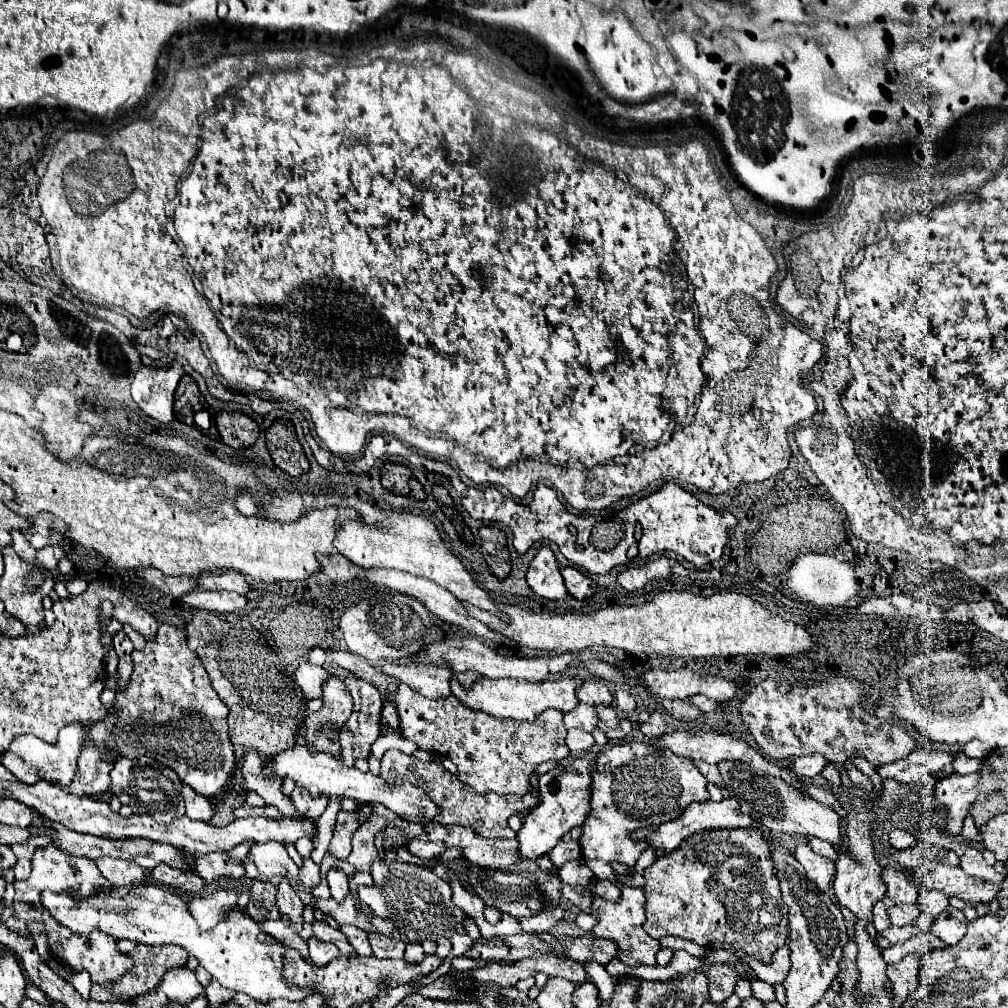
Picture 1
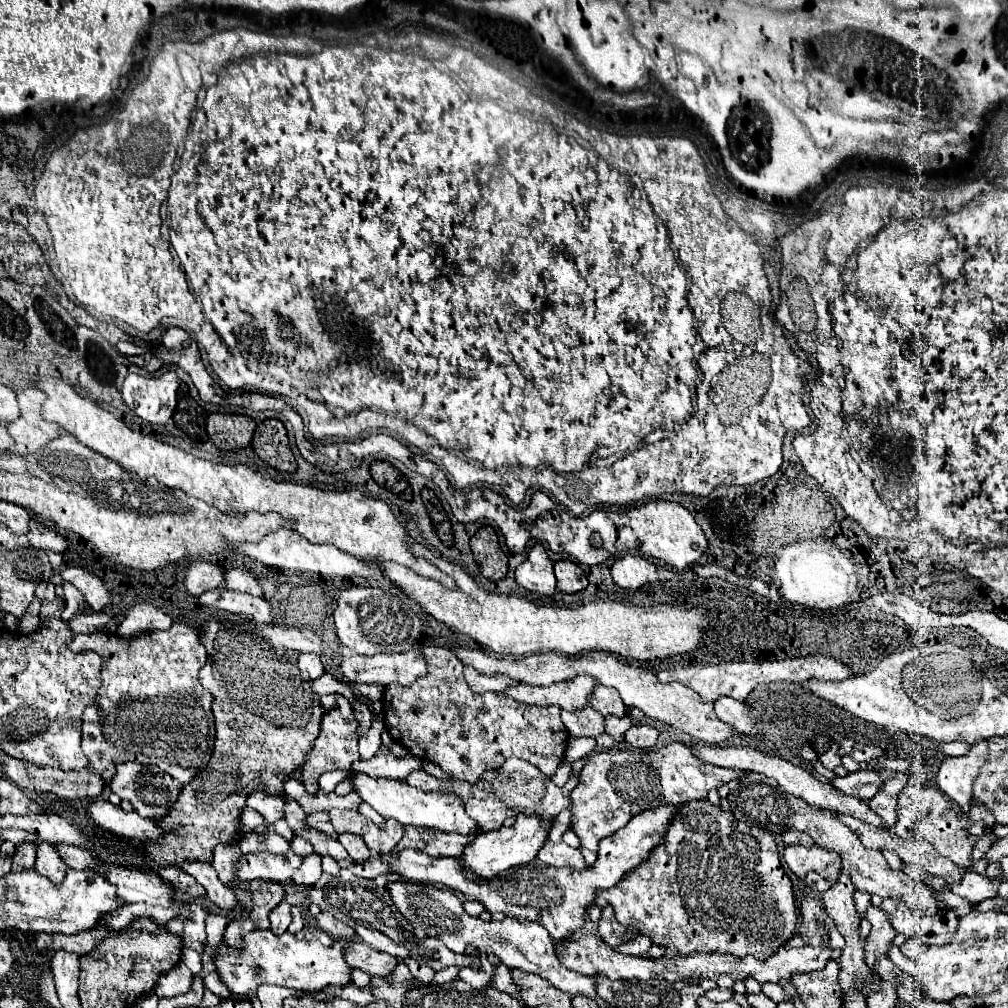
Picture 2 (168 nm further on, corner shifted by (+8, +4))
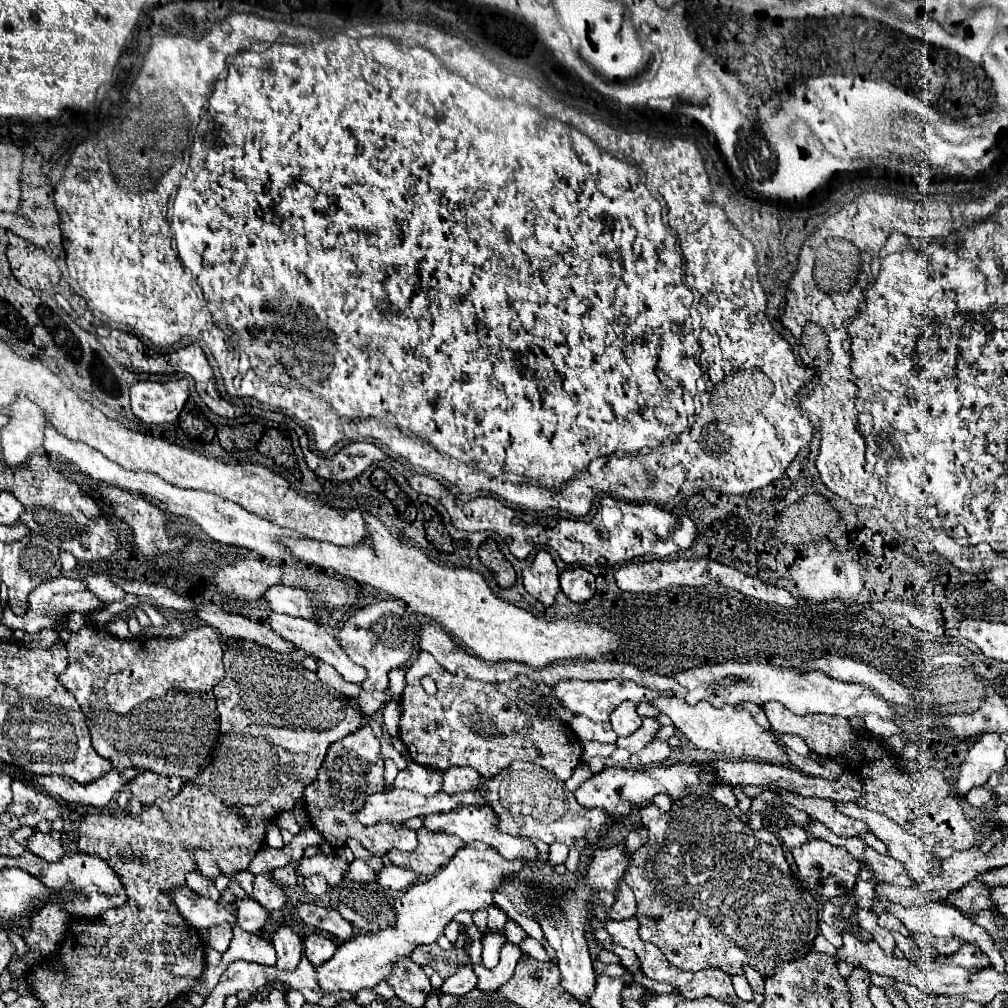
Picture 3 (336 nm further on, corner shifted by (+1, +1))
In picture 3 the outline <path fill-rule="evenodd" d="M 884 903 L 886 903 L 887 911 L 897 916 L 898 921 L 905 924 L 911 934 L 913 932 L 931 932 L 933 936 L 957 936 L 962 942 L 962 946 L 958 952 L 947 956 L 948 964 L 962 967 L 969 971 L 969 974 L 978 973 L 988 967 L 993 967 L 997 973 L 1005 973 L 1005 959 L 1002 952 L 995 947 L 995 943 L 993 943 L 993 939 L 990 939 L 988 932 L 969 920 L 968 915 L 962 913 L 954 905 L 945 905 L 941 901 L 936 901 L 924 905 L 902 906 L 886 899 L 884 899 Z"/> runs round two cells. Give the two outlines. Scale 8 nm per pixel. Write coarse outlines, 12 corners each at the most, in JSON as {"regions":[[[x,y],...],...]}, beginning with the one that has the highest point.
{"regions":[[[936,901],[887,911],[911,934],[957,936],[987,954],[1005,973],[1005,959],[988,932],[954,905]],[[962,942],[947,963],[969,974],[990,967],[989,957],[972,942]]]}

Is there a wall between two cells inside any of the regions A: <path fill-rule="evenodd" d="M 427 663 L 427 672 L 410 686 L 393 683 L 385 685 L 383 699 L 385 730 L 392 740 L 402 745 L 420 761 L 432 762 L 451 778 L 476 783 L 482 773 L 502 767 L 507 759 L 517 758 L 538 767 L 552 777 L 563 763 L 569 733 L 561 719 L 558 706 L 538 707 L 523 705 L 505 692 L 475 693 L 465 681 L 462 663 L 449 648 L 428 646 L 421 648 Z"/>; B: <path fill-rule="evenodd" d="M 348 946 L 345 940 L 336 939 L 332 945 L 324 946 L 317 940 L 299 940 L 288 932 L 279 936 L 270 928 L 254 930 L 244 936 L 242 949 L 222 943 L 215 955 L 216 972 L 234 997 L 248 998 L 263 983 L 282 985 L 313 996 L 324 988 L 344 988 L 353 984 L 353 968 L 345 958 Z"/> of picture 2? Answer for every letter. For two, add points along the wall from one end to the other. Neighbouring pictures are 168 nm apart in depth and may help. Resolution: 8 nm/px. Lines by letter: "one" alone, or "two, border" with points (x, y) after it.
A: one
B: one

